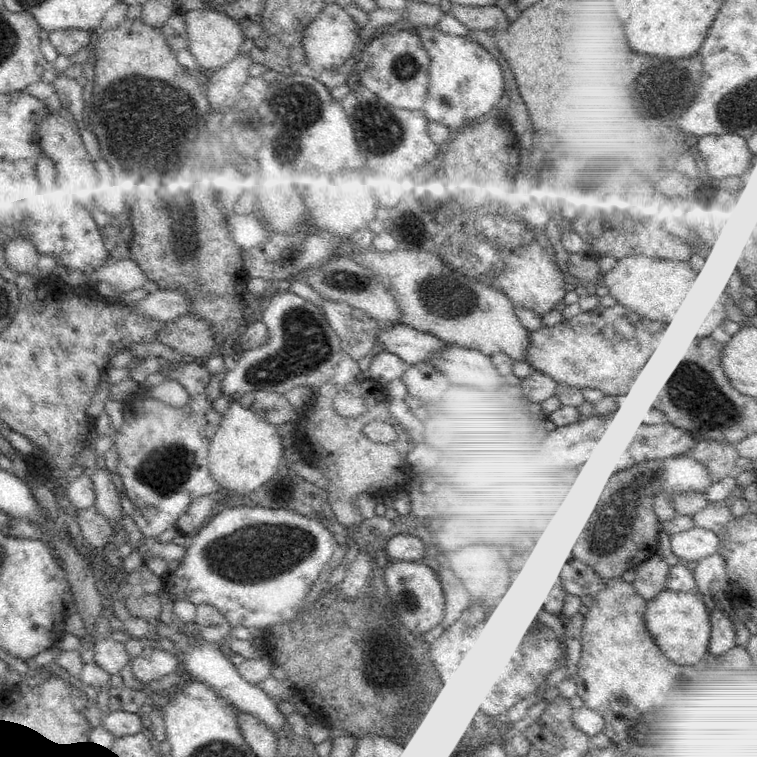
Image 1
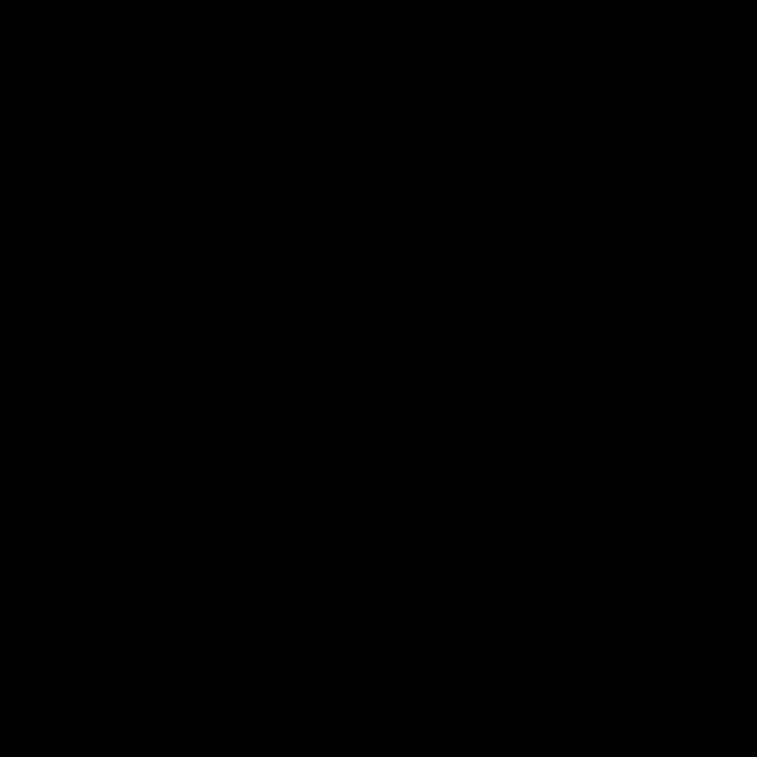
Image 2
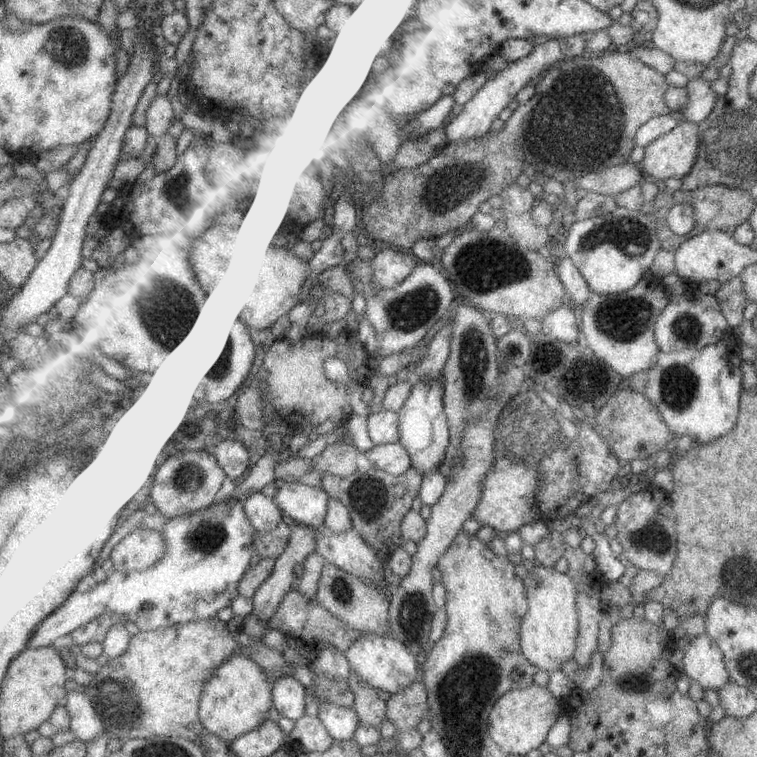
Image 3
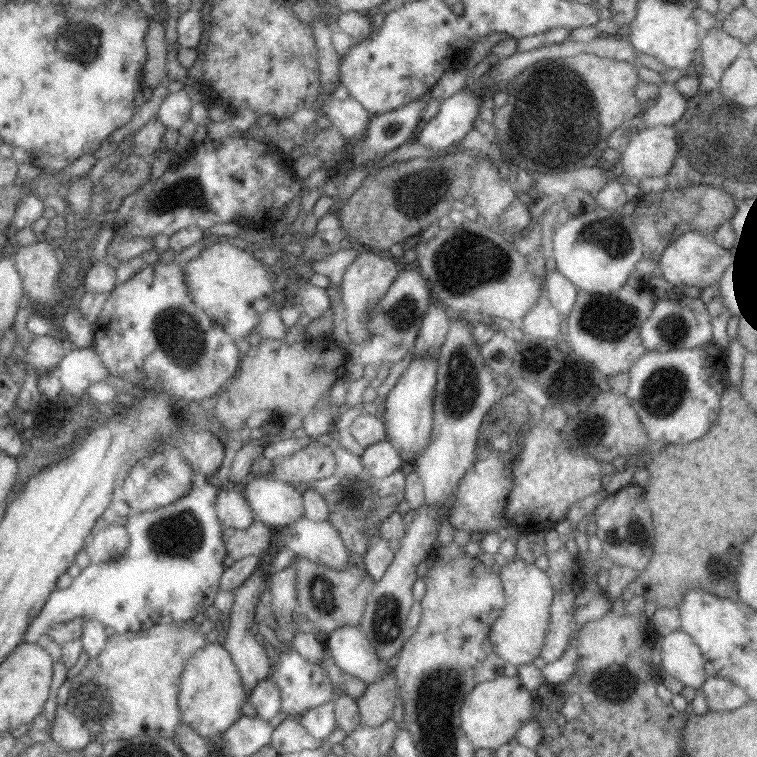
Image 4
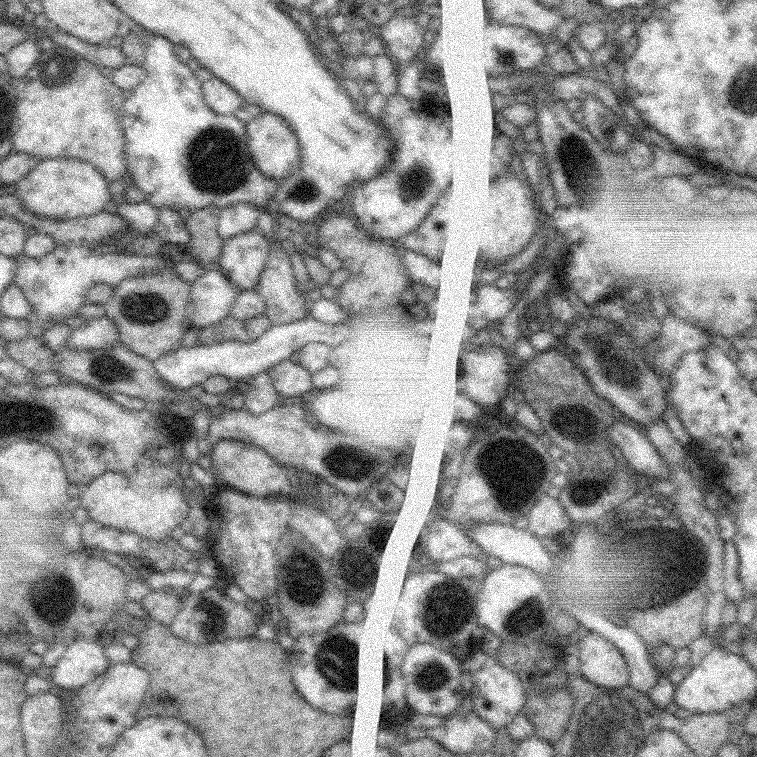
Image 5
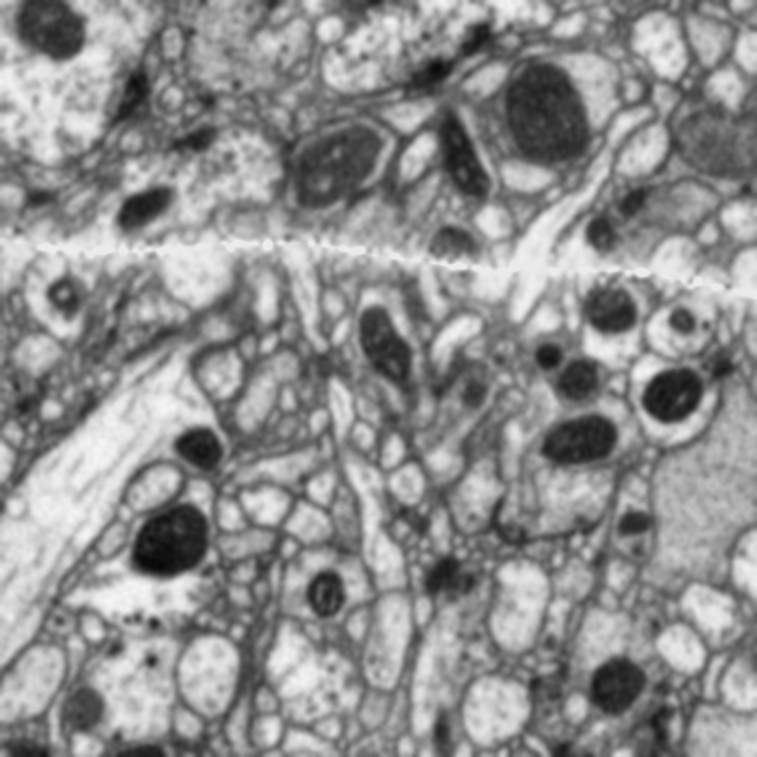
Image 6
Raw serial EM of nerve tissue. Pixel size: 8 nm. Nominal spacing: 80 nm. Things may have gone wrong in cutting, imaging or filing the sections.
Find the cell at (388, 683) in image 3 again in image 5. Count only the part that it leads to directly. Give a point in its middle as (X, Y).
(100, 333)

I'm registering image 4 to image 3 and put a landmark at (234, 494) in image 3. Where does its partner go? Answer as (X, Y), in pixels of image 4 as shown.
(211, 491)

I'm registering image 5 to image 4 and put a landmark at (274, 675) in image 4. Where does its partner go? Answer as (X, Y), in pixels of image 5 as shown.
(63, 258)

